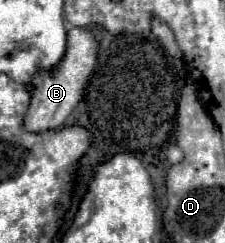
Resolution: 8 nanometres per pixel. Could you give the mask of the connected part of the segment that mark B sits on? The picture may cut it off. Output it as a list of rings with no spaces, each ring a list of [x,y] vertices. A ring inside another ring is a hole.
[[[69,29],[67,33],[67,53],[51,73],[37,73],[35,75],[35,91],[31,95],[29,111],[25,113],[23,127],[29,133],[43,133],[57,129],[65,123],[69,113],[75,109],[75,105],[81,101],[83,87],[89,79],[89,73],[93,71],[97,61],[97,41],[93,33],[85,29]]]

